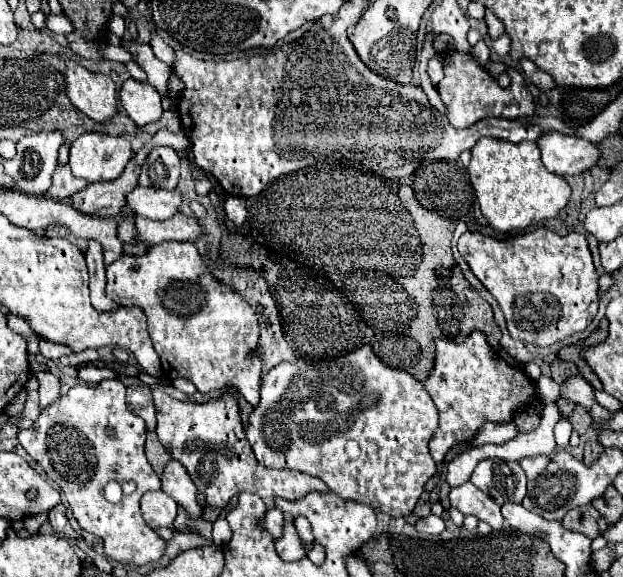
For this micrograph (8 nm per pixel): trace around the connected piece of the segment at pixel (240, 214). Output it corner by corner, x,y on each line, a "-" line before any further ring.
227,197
225,201
225,209
227,209
227,217
235,223
235,225
243,225
247,219
247,209
245,209
245,199
243,197

